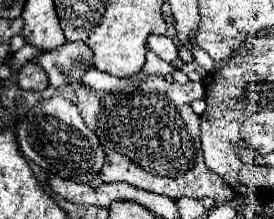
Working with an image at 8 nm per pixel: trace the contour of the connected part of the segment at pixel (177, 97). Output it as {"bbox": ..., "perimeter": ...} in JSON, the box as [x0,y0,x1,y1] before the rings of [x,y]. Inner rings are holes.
{"bbox":[97,77,235,203],"perimeter":[[[149,77],[131,91],[103,95],[103,115],[99,115],[97,133],[105,153],[101,179],[105,183],[123,181],[171,199],[211,197],[215,203],[231,201],[235,191],[215,171],[207,169],[203,159],[199,115],[191,109],[191,101],[203,95],[203,83],[189,81],[179,85],[163,77]]]}

